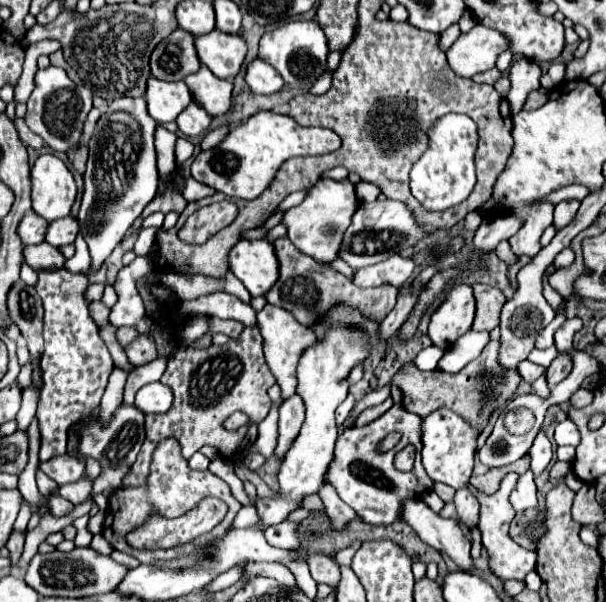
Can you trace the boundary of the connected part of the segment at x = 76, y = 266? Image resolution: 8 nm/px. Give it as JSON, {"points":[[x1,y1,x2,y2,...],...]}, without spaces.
{"points":[[79,234,77,240,75,240,75,248,77,248,77,252,75,252,75,256,73,256,71,260,65,262,65,268,69,268,71,272,83,274,83,272,87,272,87,268,89,268,89,264,91,264,91,258,89,258,87,244,85,244,85,240,81,238,81,234]]}

